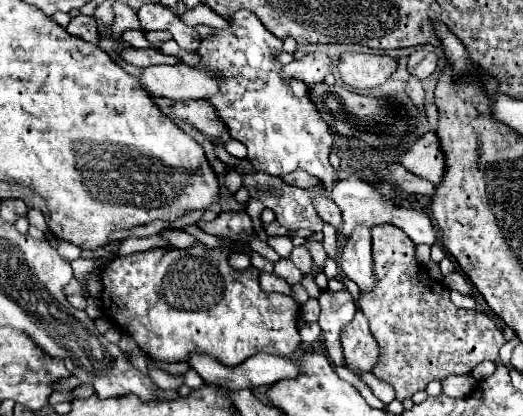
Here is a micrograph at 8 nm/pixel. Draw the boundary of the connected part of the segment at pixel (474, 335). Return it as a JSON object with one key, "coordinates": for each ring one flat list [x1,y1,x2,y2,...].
{"coordinates":[[381,224,381,226,373,226,371,228,373,232,373,270,375,270,375,288,371,292,359,292,359,310,367,316,369,320,369,328,373,332,373,338,379,346,379,358,377,358,377,364,373,366,373,374,385,382,389,382,395,392,397,392,397,400,405,400,405,398,411,398,417,390,425,390,425,386,431,382,431,380,443,380,451,374,469,374,479,362,483,360,493,360,493,362,499,362,499,348,505,344,505,338,503,338,503,332,495,326,495,322,491,318,487,318,483,312,477,312,477,310,461,310,457,308,451,300,449,300,449,288,441,282,435,282,435,280,429,280,429,274,425,270,419,270,419,262,415,260,415,244,413,240,401,230,401,228,395,228,391,224]]}

